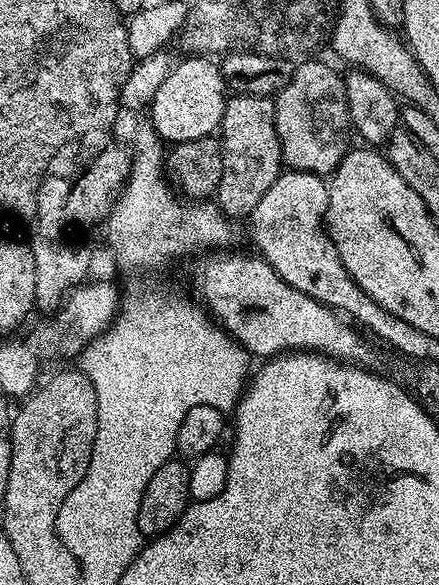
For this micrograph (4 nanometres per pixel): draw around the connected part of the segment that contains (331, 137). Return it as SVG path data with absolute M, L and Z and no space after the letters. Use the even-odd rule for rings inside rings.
M318 58L303 59L290 75L290 81L273 97L274 121L282 147L283 165L296 172L314 172L326 178L336 171L339 162L346 157L348 151L346 139L352 136L352 127L343 77L340 74L338 76L336 69L329 68L328 65L314 59Z

